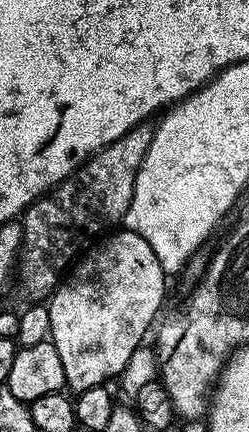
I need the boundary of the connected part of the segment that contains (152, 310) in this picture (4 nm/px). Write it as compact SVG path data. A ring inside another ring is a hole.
M118 231L110 234L115 236L108 237L103 244L95 243L89 249L90 256L83 255L73 265L74 277L71 280L63 279L48 300L49 341L56 346L60 363L64 365L66 388L74 394L92 390L92 386L103 386L110 382L106 380L112 379L113 376L114 379L121 377L122 371L128 366L128 358L132 358L132 350L143 344L147 339L146 331L149 330L150 323L152 328L159 319L158 311L161 310L162 299L166 296L168 273L160 266L160 258L152 254L152 246L148 246L148 242L140 238L140 234Z

